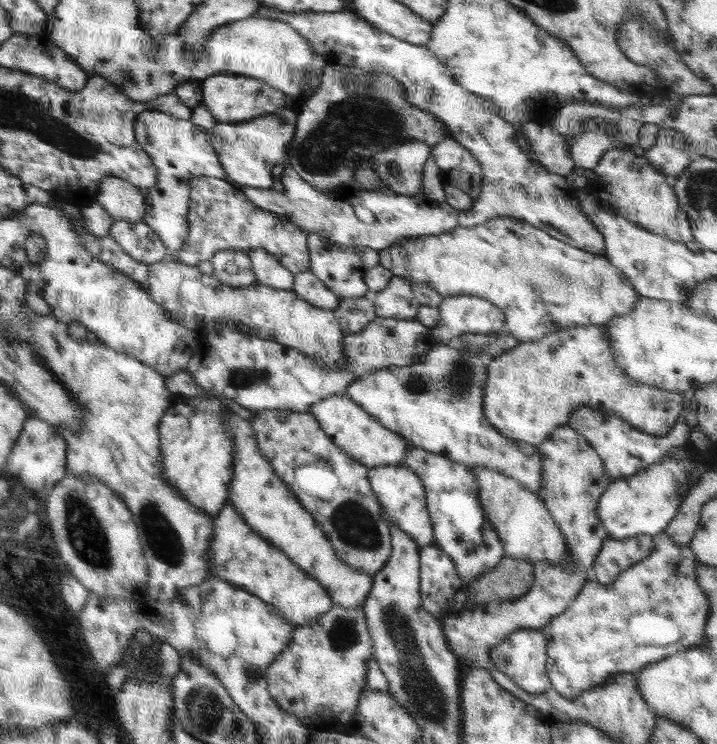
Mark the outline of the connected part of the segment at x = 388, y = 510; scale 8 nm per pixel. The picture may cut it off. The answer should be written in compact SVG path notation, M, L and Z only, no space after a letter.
M402 464L370 468L368 481L387 523L394 523L408 533L420 545L420 548L434 544L432 523L426 506L426 491L422 479L412 469Z

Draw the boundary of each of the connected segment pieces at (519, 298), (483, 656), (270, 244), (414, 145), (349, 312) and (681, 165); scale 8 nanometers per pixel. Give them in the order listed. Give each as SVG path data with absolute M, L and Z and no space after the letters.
M510 217L488 219L484 224L476 224L476 226L470 226L470 228L456 227L451 232L444 232L436 236L414 236L414 238L404 240L404 242L392 244L389 248L378 251L378 254L380 256L379 264L385 269L392 271L396 276L408 279L411 283L430 284L442 298L446 298L446 296L472 295L490 300L491 304L502 309L502 313L506 317L508 332L516 337L520 343L539 340L552 332L558 332L570 327L606 325L610 320L618 319L620 316L625 316L632 312L632 309L637 306L638 298L641 296L640 293L636 292L635 287L632 286L624 271L610 264L610 261L605 256L592 254L572 245L564 244L557 238L552 238L544 230L540 230L540 228L536 228L532 224L528 224L520 219Z
M567 424L556 427L548 436L544 443L539 445L540 459L542 459L542 494L544 494L544 504L548 512L556 521L558 528L564 535L564 542L568 545L570 553L570 562L566 568L560 568L556 564L548 562L533 563L533 586L528 589L526 594L512 601L492 601L478 605L470 610L466 609L447 615L442 622L442 628L445 630L446 640L452 652L461 659L468 662L476 662L478 668L494 668L494 663L488 658L490 648L508 638L508 634L519 631L520 629L541 629L546 626L552 618L556 618L568 605L576 598L576 595L582 590L584 584L591 579L593 564L602 544L609 539L608 531L598 519L598 502L602 492L612 482L612 478L605 471L604 463L594 451L594 448L581 436L579 432L572 430Z
M196 176L190 183L188 208L188 236L178 253L170 252L168 259L190 266L210 260L218 251L264 249L292 274L310 271L310 251L307 245L307 232L292 223L288 217L276 215L256 206L242 191L222 180L208 176Z
M408 139L374 153L372 163L384 186L394 193L420 196L423 192L424 165L430 155L428 144Z
M367 296L342 297L340 305L332 312L344 333L363 332L364 328L377 318L373 309L373 301Z
M666 127L660 128L656 144L645 150L645 156L656 171L670 179L682 174L692 162L692 157L684 152L680 133Z

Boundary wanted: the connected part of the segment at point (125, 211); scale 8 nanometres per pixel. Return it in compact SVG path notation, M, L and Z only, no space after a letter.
M109 176L100 181L96 203L102 204L114 220L138 222L146 210L144 191L124 179Z

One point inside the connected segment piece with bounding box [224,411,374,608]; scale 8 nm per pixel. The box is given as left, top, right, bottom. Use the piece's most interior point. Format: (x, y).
(267, 504)

